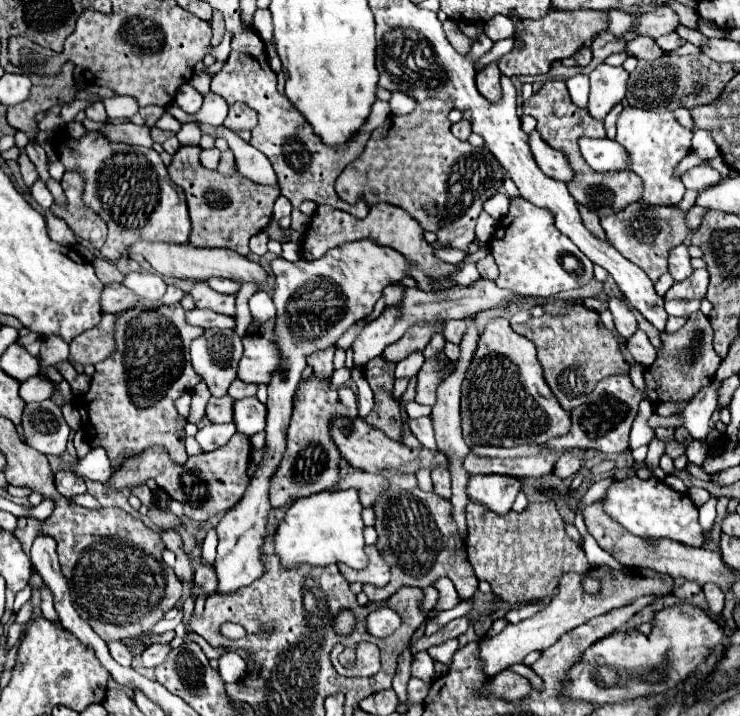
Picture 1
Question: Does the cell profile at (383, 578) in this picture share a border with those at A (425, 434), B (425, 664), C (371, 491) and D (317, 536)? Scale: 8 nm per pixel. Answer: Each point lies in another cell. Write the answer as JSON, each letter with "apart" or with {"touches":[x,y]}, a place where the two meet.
{"A":"apart","B":"apart","C":"apart","D":{"touches":[354,567]}}

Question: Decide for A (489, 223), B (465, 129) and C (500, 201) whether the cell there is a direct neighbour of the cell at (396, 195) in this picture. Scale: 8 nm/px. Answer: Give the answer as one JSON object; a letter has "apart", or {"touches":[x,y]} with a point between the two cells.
{"A":{"touches":[475,224]},"B":{"touches":[455,135]},"C":{"touches":[489,198]}}

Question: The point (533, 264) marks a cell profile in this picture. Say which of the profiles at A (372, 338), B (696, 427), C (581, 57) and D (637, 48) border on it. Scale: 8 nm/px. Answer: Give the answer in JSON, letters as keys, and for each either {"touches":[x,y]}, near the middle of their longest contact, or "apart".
{"A":{"touches":[510,288]},"B":"apart","C":"apart","D":"apart"}

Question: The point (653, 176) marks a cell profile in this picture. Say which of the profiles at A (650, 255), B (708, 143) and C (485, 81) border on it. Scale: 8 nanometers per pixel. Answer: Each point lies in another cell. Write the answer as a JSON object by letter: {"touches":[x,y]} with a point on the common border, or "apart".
{"A":{"touches":[657,204]},"B":{"touches":[691,140]},"C":"apart"}

